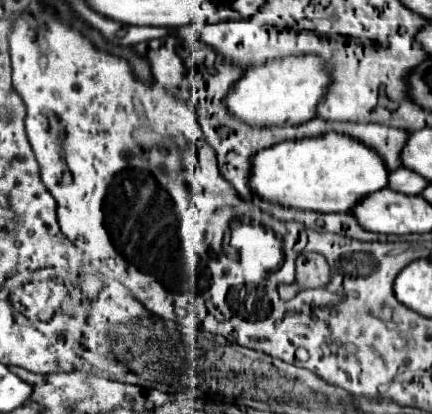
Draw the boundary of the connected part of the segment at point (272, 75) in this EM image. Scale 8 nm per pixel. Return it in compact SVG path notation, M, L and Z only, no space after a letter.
M283 57L271 59L261 67L243 71L243 75L229 87L223 105L225 109L249 127L285 127L299 125L315 117L315 107L323 99L329 75L319 57Z

